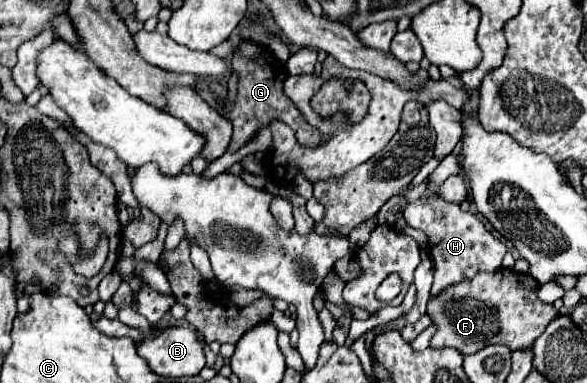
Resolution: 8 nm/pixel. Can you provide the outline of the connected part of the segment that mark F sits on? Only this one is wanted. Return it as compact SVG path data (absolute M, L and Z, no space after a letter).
M510 269L478 273L474 279L446 287L442 295L434 295L428 301L426 313L436 325L436 333L432 335L430 345L454 347L462 355L468 355L468 351L480 351L482 347L486 347L486 343L506 345L512 351L532 347L532 343L542 335L544 327L556 315L560 315L554 305L542 303L536 297L536 291L536 279Z

